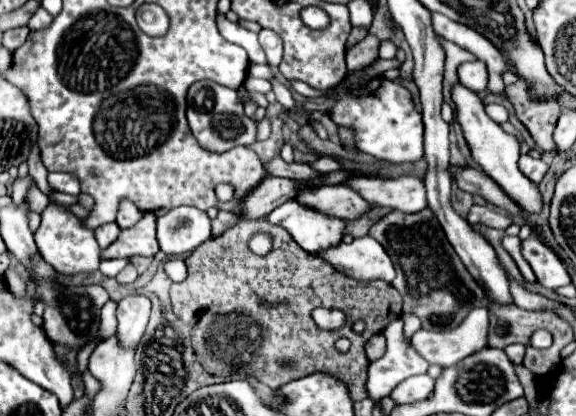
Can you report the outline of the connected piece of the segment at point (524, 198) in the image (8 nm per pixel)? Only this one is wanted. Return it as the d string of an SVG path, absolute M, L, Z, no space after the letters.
M456 83L452 85L452 103L456 107L456 121L460 123L462 127L462 133L464 133L464 139L470 147L470 153L472 153L472 159L484 169L486 175L490 175L524 211L528 213L538 213L542 209L542 199L540 199L540 193L538 193L538 187L526 179L520 171L518 171L518 139L508 135L496 121L488 119L486 113L484 113L484 103L482 99L466 89L462 83Z

